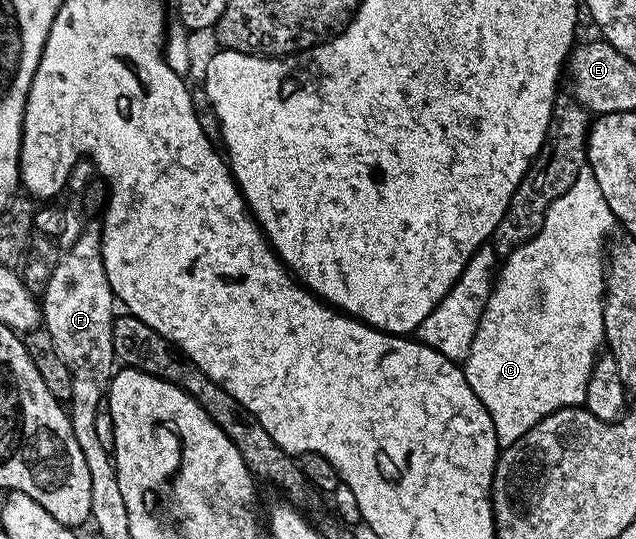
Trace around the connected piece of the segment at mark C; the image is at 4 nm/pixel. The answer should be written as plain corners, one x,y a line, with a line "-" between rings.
585,169
578,173
574,185
570,185
570,189
566,189
566,193
562,193
562,197
558,197
548,206
544,224
537,235
529,243
523,243
521,247
516,248
511,255
503,260
504,268
502,268
502,263
498,274
495,276
486,309
482,313
480,324
474,333
470,353
462,364
464,376
470,385
470,389
474,389
478,401
482,401
482,405
486,405
486,413
490,413
490,421
494,421
494,433
501,448
509,447
514,441
518,441
518,437
522,437
531,427
538,425
538,421
542,421
542,417
546,417
563,407
579,407
583,404
592,367
596,364
596,360
605,346
604,277
606,274
606,242
604,243
604,238
611,233
612,227
615,228
616,226
616,216
612,214
606,197
602,197
602,189
598,185
594,173
590,169

